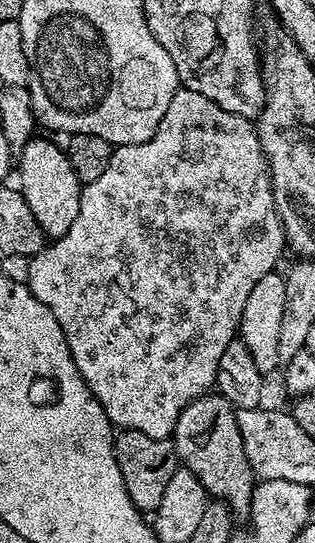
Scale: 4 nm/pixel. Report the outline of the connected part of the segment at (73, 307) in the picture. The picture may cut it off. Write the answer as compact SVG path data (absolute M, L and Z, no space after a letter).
M180 87L173 94L173 102L169 102L169 110L165 110L165 118L161 118L153 138L140 144L118 145L112 151L109 166L105 166L101 178L97 178L97 182L82 185L82 189L77 222L73 222L70 230L58 237L57 242L48 243L31 257L26 285L38 300L53 310L53 318L57 318L61 326L65 342L69 342L69 354L73 354L73 362L81 378L97 402L101 402L112 425L119 430L141 430L141 434L149 434L149 438L166 440L174 433L177 418L181 418L181 410L185 410L185 406L189 406L189 402L197 397L212 391L217 378L217 362L221 362L225 346L236 339L239 331L245 298L249 298L253 286L257 286L265 274L280 267L279 259L285 253L283 223L275 209L267 156L263 153L256 125L248 117L238 116L217 106L217 102L205 98L205 94Z

